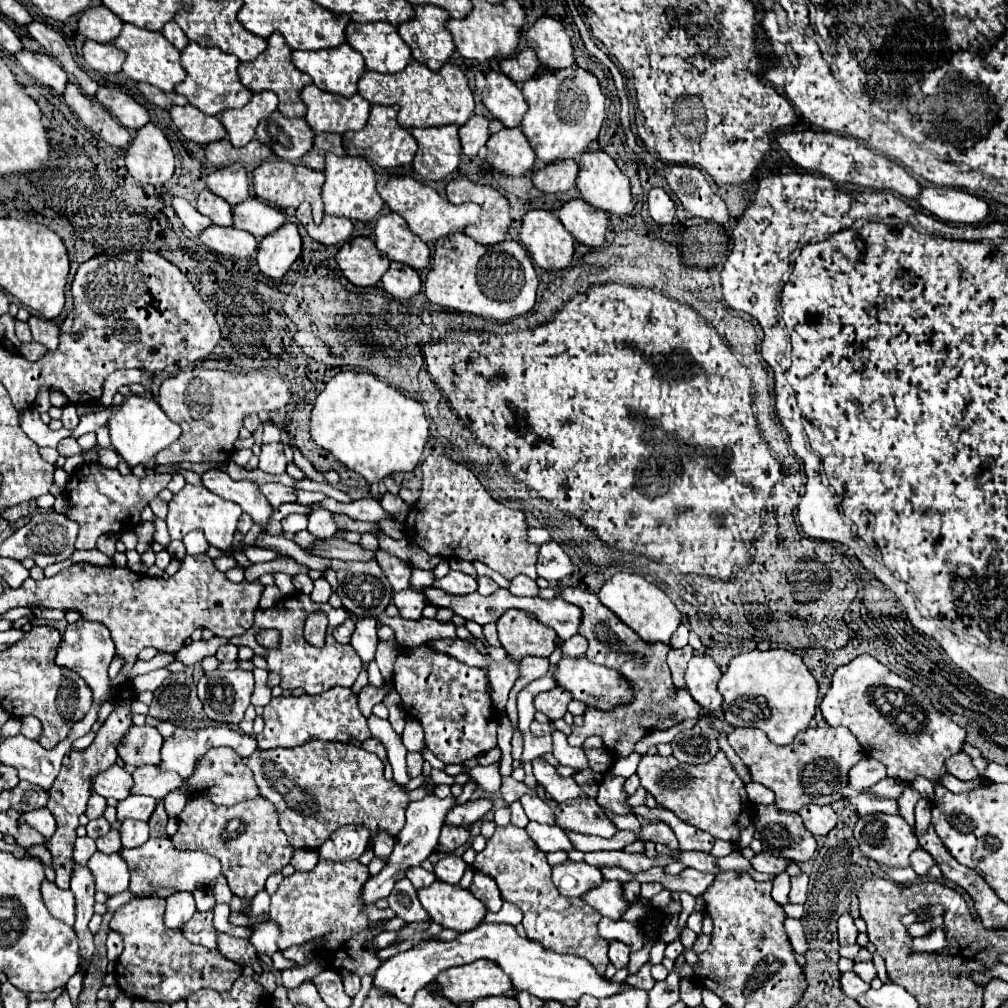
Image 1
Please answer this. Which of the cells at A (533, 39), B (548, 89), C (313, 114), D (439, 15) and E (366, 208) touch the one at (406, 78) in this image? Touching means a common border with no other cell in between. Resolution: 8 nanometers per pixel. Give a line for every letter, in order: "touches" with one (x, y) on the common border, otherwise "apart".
A: apart
B: apart
C: touches (365, 99)
D: touches (428, 66)
E: apart

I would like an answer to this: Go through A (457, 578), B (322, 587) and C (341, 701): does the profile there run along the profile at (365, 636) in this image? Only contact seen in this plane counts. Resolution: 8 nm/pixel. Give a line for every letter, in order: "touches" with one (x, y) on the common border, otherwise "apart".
A: apart
B: apart
C: apart

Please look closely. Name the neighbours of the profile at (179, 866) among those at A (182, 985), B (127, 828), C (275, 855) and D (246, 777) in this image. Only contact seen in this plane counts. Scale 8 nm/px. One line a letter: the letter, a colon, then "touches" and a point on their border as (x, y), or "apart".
A: touches (143, 897)
B: touches (136, 846)
C: touches (199, 851)
D: apart

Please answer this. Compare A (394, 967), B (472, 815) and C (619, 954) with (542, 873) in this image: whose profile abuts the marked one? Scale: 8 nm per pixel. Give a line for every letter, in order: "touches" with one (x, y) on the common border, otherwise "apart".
A: touches (566, 954)
B: apart
C: touches (607, 952)

